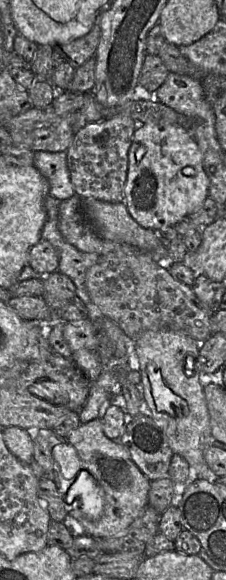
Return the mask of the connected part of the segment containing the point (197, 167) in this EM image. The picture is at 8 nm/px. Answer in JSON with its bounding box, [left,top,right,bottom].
[123,122,208,231]

